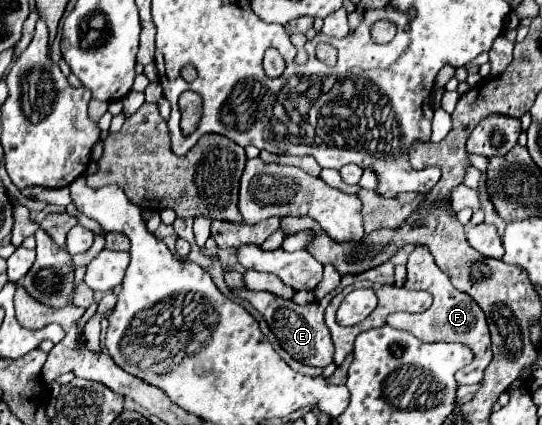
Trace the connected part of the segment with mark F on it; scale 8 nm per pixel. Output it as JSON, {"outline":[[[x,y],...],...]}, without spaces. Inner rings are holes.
{"outline":[[[416,246],[408,260],[408,278],[404,284],[408,290],[428,290],[434,296],[434,304],[422,312],[422,314],[390,314],[388,322],[394,328],[402,328],[412,332],[422,342],[460,342],[472,348],[474,360],[472,364],[464,366],[456,372],[458,384],[478,384],[484,378],[484,370],[492,360],[492,348],[490,348],[490,332],[486,324],[486,316],[480,310],[480,306],[464,292],[456,290],[450,284],[450,278],[436,266],[432,254],[424,246]]]}

